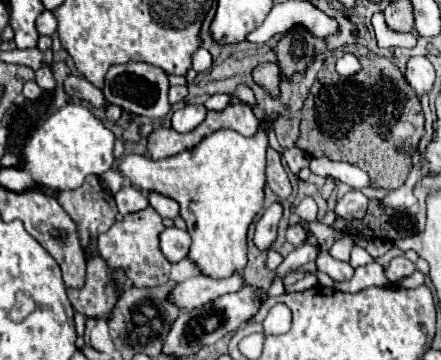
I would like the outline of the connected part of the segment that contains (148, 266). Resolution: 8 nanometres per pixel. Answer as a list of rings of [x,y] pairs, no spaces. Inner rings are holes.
[[[147,206],[141,212],[127,214],[121,222],[115,222],[107,232],[103,232],[99,236],[97,248],[99,248],[99,254],[107,260],[107,264],[115,270],[123,268],[135,286],[139,288],[161,286],[169,280],[169,270],[171,270],[169,260],[161,254],[161,248],[159,248],[159,234],[163,230],[165,230],[163,218],[157,214],[155,208]]]

